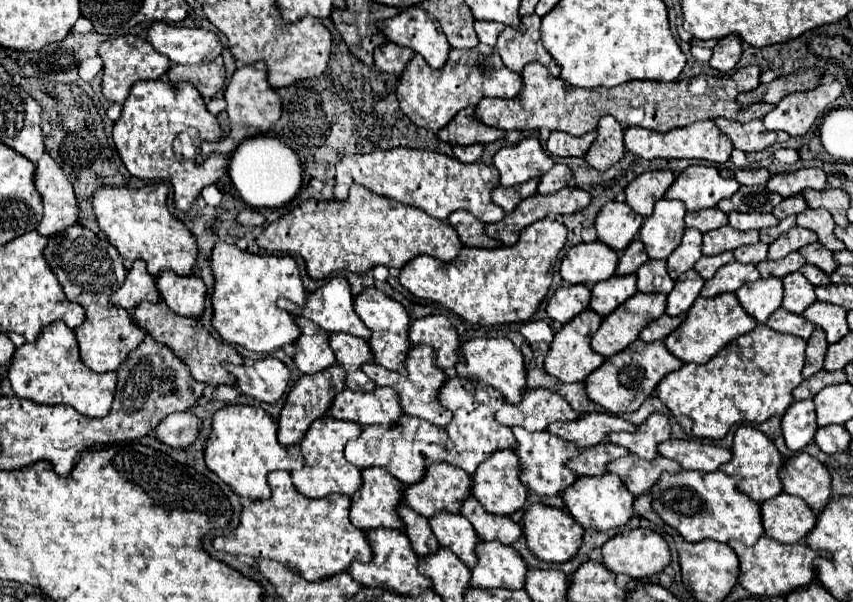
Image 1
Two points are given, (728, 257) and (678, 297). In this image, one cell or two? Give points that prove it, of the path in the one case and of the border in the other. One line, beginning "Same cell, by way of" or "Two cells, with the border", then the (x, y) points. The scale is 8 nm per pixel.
Two cells, with the border (694, 268), (698, 273), (700, 273), (700, 275), (705, 280)

